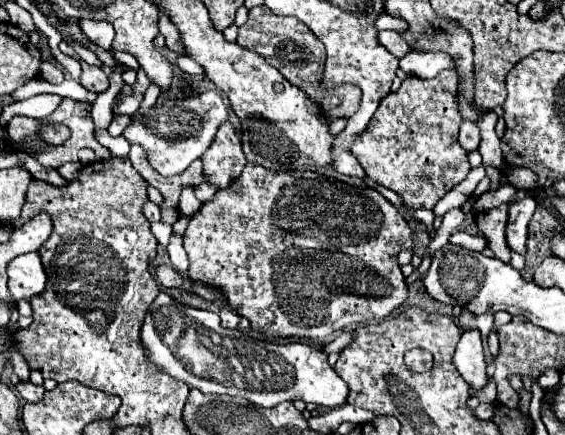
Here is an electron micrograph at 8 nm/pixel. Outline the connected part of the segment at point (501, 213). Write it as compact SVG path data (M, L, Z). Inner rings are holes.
M501 205L495 211L487 211L487 215L481 215L475 219L479 231L485 235L489 241L489 249L501 259L509 263L509 253L511 249L507 247L505 241L505 223L507 223L507 209L509 205Z

